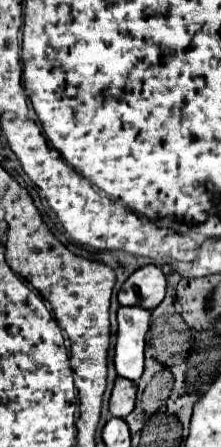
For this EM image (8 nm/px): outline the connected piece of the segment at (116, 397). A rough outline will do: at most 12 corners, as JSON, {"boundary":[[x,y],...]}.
{"boundary":[[115,379],[109,399],[113,417],[127,417],[135,407],[137,385]]}

